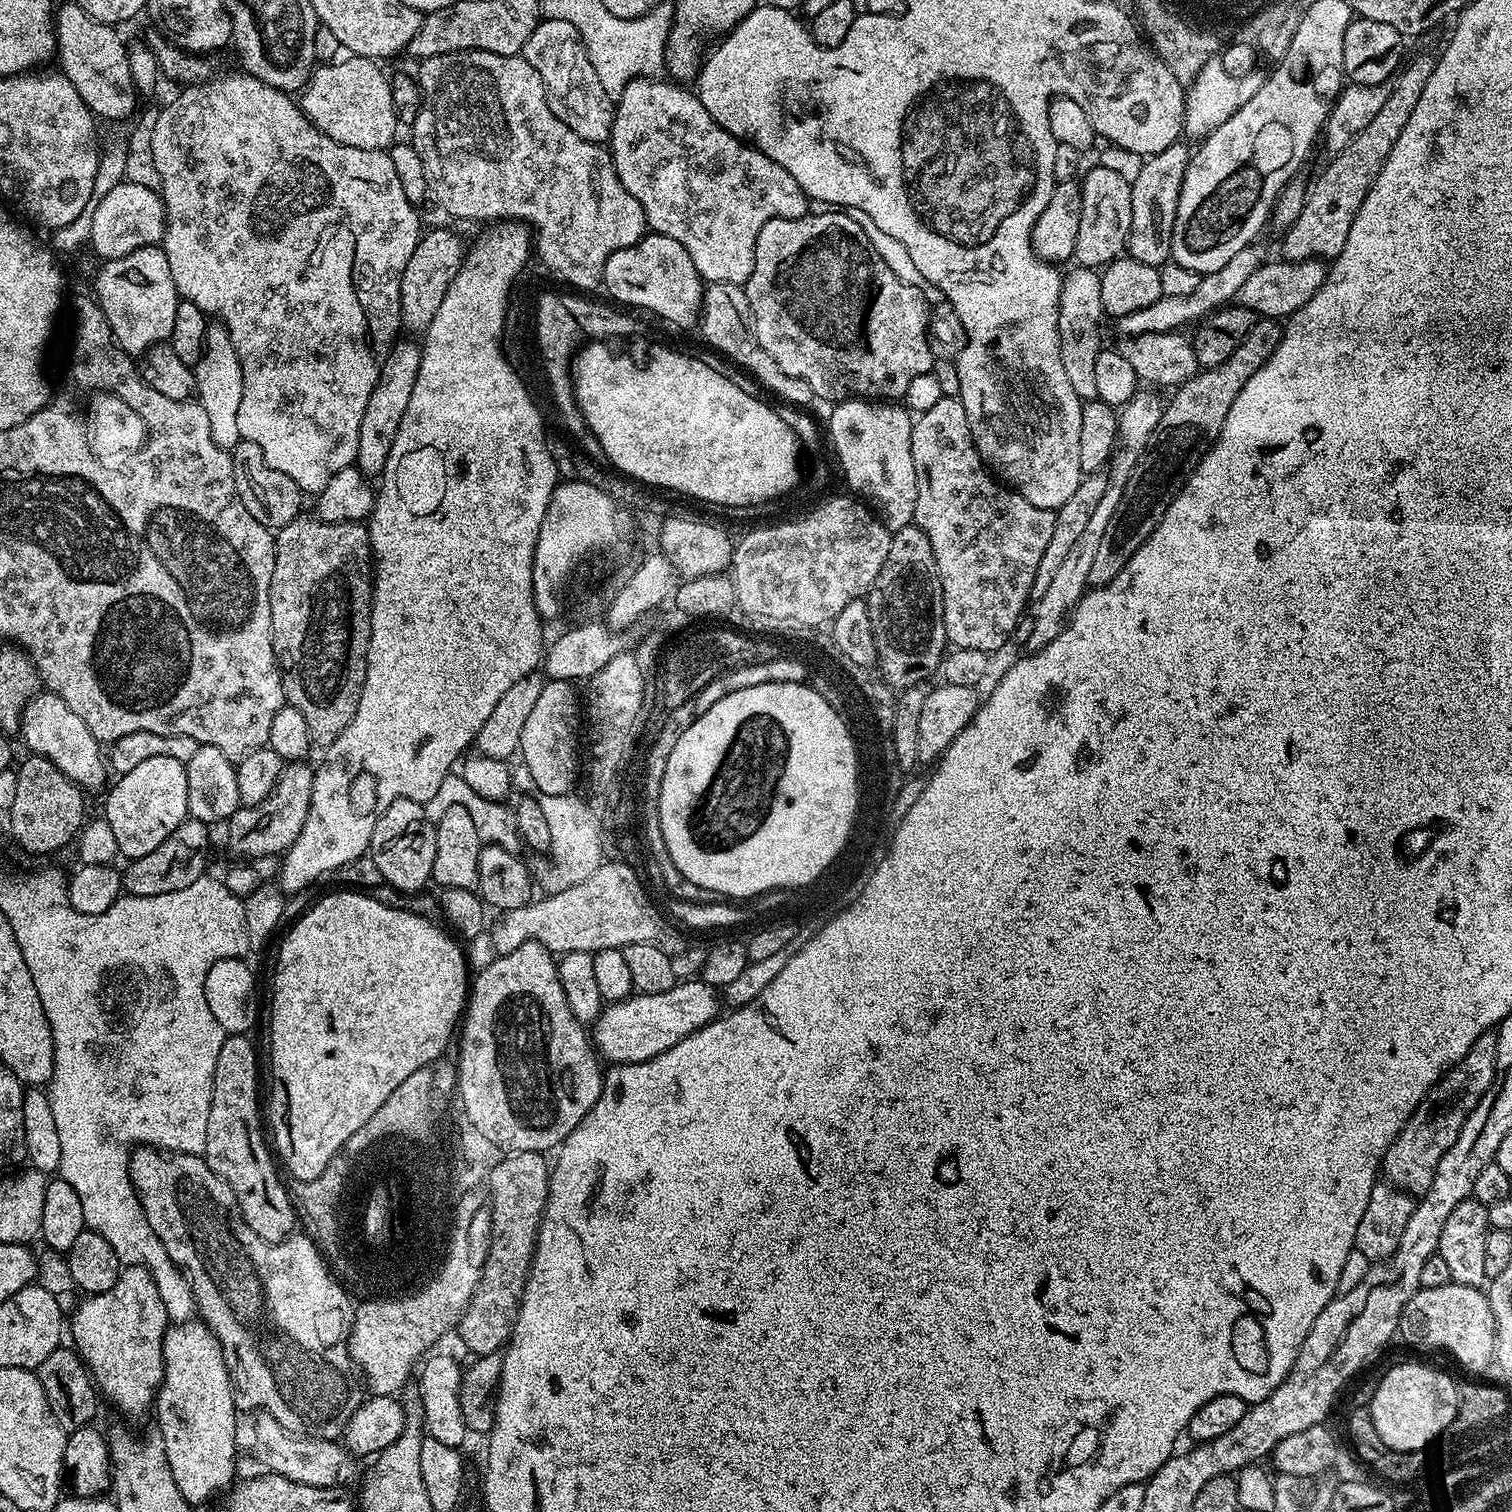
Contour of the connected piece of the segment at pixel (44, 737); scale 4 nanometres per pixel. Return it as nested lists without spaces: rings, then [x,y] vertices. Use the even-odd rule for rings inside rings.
[[[41,691],[28,704],[24,712],[23,736],[28,743],[29,753],[44,756],[54,762],[54,766],[58,766],[58,770],[85,793],[96,792],[109,783],[110,772],[106,767],[106,756],[105,753],[104,756],[100,753],[101,741],[93,738],[86,722],[82,722],[82,718],[78,718],[78,714],[74,714],[74,710],[70,710],[70,706],[66,706],[66,702],[62,702],[62,698],[52,692]]]

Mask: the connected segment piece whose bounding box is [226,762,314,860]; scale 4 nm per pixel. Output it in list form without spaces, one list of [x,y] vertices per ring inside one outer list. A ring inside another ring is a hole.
[[[308,762],[285,763],[278,786],[266,803],[261,804],[259,808],[242,806],[226,821],[229,846],[238,855],[249,856],[252,860],[260,860],[263,856],[279,857],[287,852],[306,822],[312,797],[313,775],[313,765],[308,765]]]

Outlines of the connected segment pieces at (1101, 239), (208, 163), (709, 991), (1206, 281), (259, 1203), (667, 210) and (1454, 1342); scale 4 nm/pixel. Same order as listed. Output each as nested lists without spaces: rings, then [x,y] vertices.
[[[1093,166],[1088,173],[1083,173],[1084,180],[1080,184],[1082,202],[1080,203],[1080,230],[1076,243],[1075,255],[1080,256],[1079,263],[1085,268],[1093,270],[1112,263],[1112,252],[1116,248],[1116,232],[1127,237],[1132,230],[1134,209],[1132,206],[1132,185],[1129,180],[1122,178],[1114,170],[1106,170]]]
[[[247,74],[239,75],[220,76],[217,80],[212,78],[207,82],[185,87],[183,89],[184,93],[177,100],[170,101],[157,114],[156,121],[150,124],[154,166],[157,167],[158,178],[160,179],[158,195],[164,201],[164,219],[166,221],[162,247],[166,258],[170,262],[170,274],[174,278],[174,286],[177,293],[183,299],[194,302],[194,306],[198,306],[198,310],[202,310],[209,317],[219,318],[230,334],[230,342],[234,342],[234,350],[238,354],[238,362],[242,366],[242,382],[244,383],[244,397],[238,406],[240,439],[249,440],[250,442],[255,442],[257,446],[262,446],[262,455],[266,457],[266,462],[270,462],[270,466],[274,466],[274,470],[282,470],[282,474],[286,474],[286,478],[294,478],[294,482],[300,487],[301,493],[308,494],[308,492],[312,492],[311,494],[318,494],[327,486],[330,478],[334,478],[334,474],[338,474],[342,469],[351,468],[355,465],[362,416],[366,414],[366,406],[370,402],[370,394],[380,377],[384,360],[388,357],[388,353],[397,339],[396,331],[401,331],[402,328],[400,323],[400,287],[402,286],[402,274],[406,270],[406,262],[410,262],[410,254],[414,254],[416,244],[420,241],[422,235],[420,216],[416,213],[419,212],[417,205],[411,204],[406,198],[406,194],[402,192],[402,182],[398,178],[398,174],[394,174],[394,162],[387,151],[374,148],[355,148],[354,146],[346,146],[342,142],[334,142],[334,138],[330,138],[322,130],[318,130],[313,126],[312,121],[300,109],[299,103],[289,93],[279,92],[276,88],[272,88],[268,84],[264,84],[261,80],[256,79],[255,76]]]
[[[700,978],[685,979],[665,992],[633,994],[627,1000],[609,1003],[594,1023],[595,1051],[613,1065],[641,1064],[717,1019],[720,1004],[722,1008],[717,989]]]
[[[1256,246],[1238,250],[1238,254],[1234,254],[1234,258],[1226,262],[1226,266],[1222,266],[1222,270],[1209,272],[1200,279],[1198,290],[1194,290],[1194,294],[1186,294],[1182,298],[1163,295],[1158,302],[1154,302],[1154,306],[1146,306],[1146,310],[1134,310],[1134,314],[1119,317],[1120,336],[1127,338],[1151,332],[1176,332],[1182,328],[1180,327],[1182,324],[1190,320],[1203,319],[1208,313],[1227,305],[1224,304],[1227,300],[1233,301],[1238,290],[1242,288],[1242,282],[1246,282],[1246,278],[1250,278],[1250,274],[1254,274],[1261,263],[1262,257]]]
[[[247,1035],[228,1036],[222,1050],[218,1050],[204,1156],[210,1170],[234,1190],[250,1230],[266,1242],[279,1244],[297,1231],[298,1213],[285,1181],[280,1181],[272,1165],[273,1153],[265,1129],[260,1129],[260,1068],[256,1065],[256,1048],[248,1039]]]
[[[660,78],[631,80],[615,105],[612,118],[610,151],[612,161],[616,167],[616,173],[622,182],[622,186],[626,186],[626,190],[630,194],[634,194],[634,198],[638,198],[638,202],[644,211],[644,217],[648,220],[649,229],[661,236],[674,238],[674,242],[682,242],[686,254],[690,254],[690,258],[698,270],[701,281],[743,286],[747,284],[750,274],[754,270],[756,239],[762,230],[762,226],[766,226],[766,222],[770,222],[771,220],[797,220],[809,215],[810,208],[808,207],[810,207],[810,201],[802,190],[802,186],[798,186],[798,182],[794,182],[791,174],[782,166],[778,166],[778,162],[774,162],[766,154],[762,154],[760,149],[752,147],[751,144],[741,140],[740,137],[732,136],[718,122],[714,122],[714,118],[706,110],[706,106],[702,106],[699,95],[692,93],[691,96],[690,93],[682,89],[685,87],[677,86],[672,82],[663,84],[662,81],[663,79]]]
[[[1451,1283],[1437,1288],[1421,1288],[1404,1308],[1403,1327],[1428,1348],[1445,1348],[1458,1363],[1472,1372],[1493,1367],[1497,1350],[1496,1318],[1491,1302],[1480,1288]]]

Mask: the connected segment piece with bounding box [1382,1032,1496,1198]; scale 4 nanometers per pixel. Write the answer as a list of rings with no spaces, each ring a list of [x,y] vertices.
[[[1483,1032],[1474,1042],[1474,1046],[1464,1057],[1452,1065],[1432,1088],[1425,1094],[1423,1102],[1414,1110],[1414,1114],[1406,1122],[1406,1126],[1398,1134],[1398,1138],[1389,1146],[1388,1153],[1384,1155],[1382,1172],[1395,1187],[1405,1191],[1413,1198],[1425,1196],[1432,1189],[1432,1179],[1438,1170],[1438,1162],[1442,1162],[1442,1154],[1454,1142],[1458,1142],[1458,1134],[1466,1122],[1466,1118],[1482,1102],[1486,1090],[1490,1090],[1496,1082],[1496,1036],[1492,1032]]]

